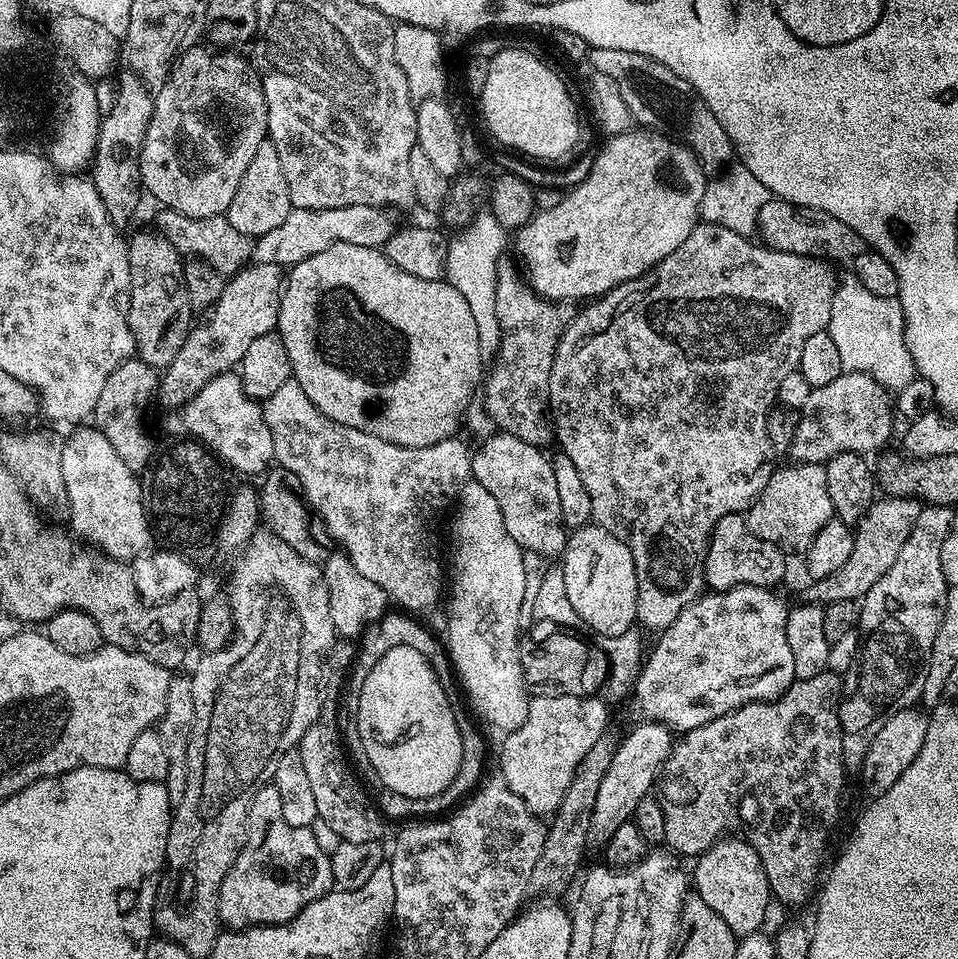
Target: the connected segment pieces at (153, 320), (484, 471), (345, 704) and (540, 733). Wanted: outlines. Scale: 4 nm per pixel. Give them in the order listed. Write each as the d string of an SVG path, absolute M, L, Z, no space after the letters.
M159 231L140 232L128 240L130 258L130 310L128 321L136 343L136 356L150 367L163 370L178 358L182 342L193 327L194 309L187 298L180 252Z
M497 431L481 444L484 445L472 452L471 479L486 486L498 501L498 510L502 510L502 522L506 522L510 538L514 538L525 553L541 558L559 557L570 532L564 527L562 506L558 506L551 459L544 457L541 449L530 446L530 442L522 442L522 438L514 438L508 432Z
M389 611L380 620L374 621L364 629L359 637L360 649L356 652L356 661L352 664L352 673L348 676L348 681L344 684L344 693L335 701L336 703L336 727L339 731L339 739L342 741L343 747L346 749L347 755L350 757L351 763L354 765L356 772L361 781L365 785L375 785L377 783L374 774L374 766L370 766L370 758L366 758L366 749L362 746L362 738L358 738L358 698L360 697L360 681L366 678L366 674L370 674L370 670L374 670L374 665L378 663L378 658L382 658L385 648L393 648L394 646L410 646L414 650L418 650L418 654L422 654L426 658L426 662L430 662L430 666L434 670L434 674L438 678L438 682L444 691L452 694L458 688L458 677L453 669L451 659L446 651L445 645L440 644L419 624L417 617L412 614L405 614L403 611Z
M532 696L526 710L526 722L503 737L499 775L541 818L555 813L562 802L582 758L590 746L608 731L609 705L596 696Z

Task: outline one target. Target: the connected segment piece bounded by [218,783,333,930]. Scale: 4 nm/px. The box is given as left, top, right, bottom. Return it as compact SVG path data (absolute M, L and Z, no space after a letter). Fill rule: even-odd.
M275 783L264 785L250 802L247 840L222 882L221 894L218 897L221 925L228 930L239 930L255 928L261 924L287 924L306 905L317 900L332 887L332 857L322 852L311 828L290 826L290 822L282 818L282 794L278 794Z

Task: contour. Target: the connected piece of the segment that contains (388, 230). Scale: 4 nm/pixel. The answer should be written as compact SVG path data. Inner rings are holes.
M342 206L327 208L321 212L311 212L305 208L293 208L292 212L282 222L282 226L274 234L275 239L284 240L276 244L272 252L281 261L298 261L310 258L321 248L329 248L335 244L353 244L354 246L370 246L383 249L384 244L396 231L397 221L392 221L393 213L387 208L374 206Z

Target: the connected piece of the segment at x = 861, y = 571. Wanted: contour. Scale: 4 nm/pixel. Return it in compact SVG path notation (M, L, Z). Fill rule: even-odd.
M892 497L877 499L859 524L855 525L856 541L854 551L846 566L834 570L827 578L809 583L809 601L821 606L830 602L863 601L865 594L894 566L902 546L906 546L906 538L910 538L910 530L914 530L914 522L918 522L918 514L922 507L921 501L910 497Z

